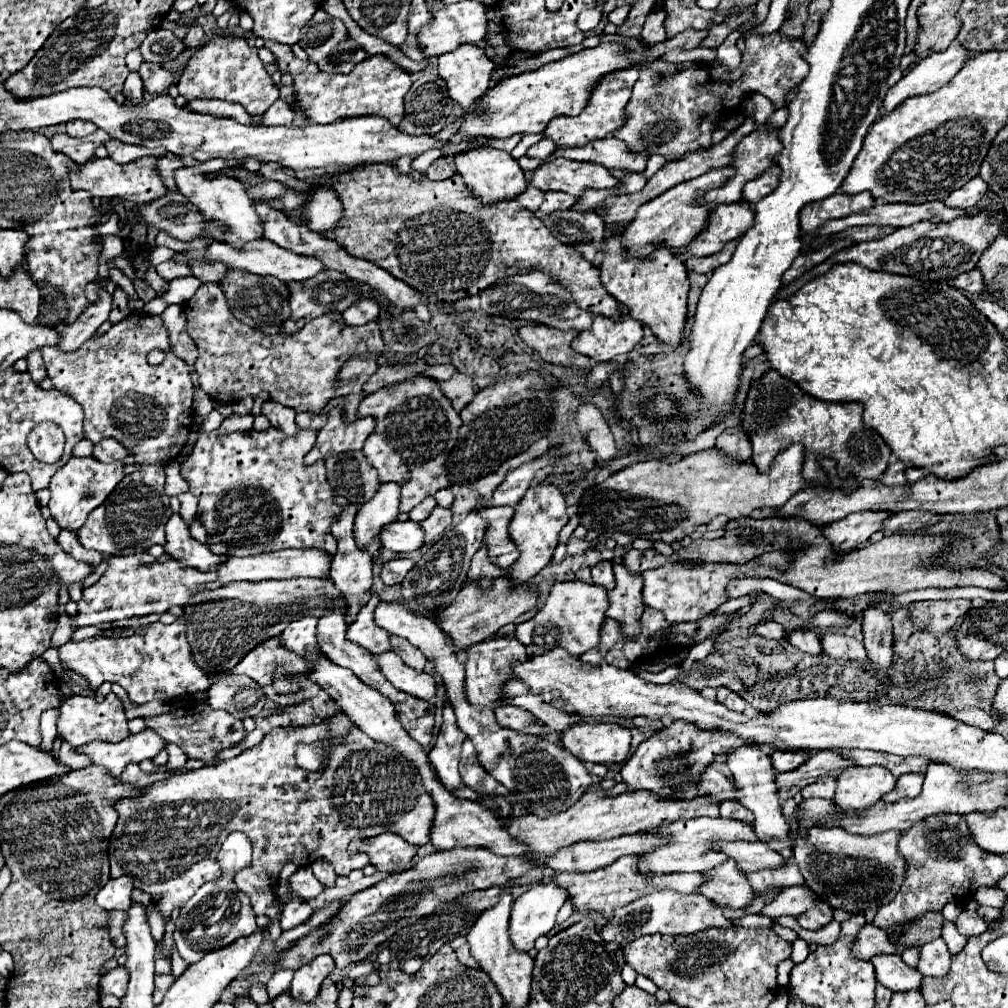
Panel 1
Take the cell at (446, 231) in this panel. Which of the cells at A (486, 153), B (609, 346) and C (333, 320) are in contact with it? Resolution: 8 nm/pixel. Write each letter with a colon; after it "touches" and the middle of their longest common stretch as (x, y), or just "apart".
A: touches (476, 198)
B: touches (607, 316)
C: apart

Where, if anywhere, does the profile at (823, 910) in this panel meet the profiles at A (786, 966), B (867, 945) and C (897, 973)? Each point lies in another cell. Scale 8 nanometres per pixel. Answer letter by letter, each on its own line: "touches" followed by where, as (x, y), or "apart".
A: apart
B: apart
C: apart

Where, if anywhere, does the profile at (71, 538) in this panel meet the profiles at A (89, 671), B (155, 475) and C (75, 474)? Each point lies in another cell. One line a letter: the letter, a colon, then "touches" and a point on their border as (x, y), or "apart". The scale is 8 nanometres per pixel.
A: apart
B: touches (88, 548)
C: touches (69, 528)

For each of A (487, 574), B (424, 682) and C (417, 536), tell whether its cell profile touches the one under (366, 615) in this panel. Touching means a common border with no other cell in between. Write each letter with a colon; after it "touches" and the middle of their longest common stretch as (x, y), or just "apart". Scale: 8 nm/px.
A: apart
B: touches (381, 652)
C: apart

